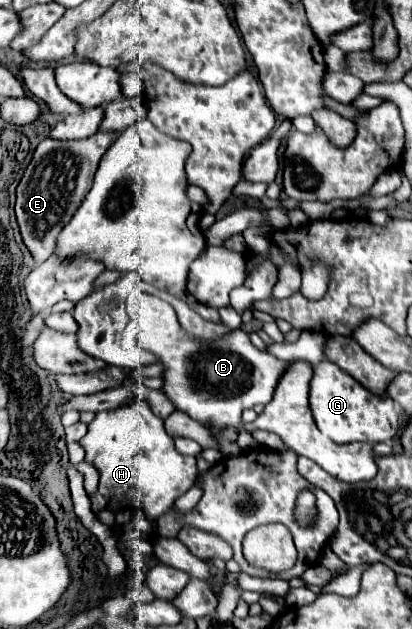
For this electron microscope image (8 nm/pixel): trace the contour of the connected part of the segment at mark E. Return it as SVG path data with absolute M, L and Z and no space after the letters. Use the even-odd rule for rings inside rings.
M96 133L94 137L80 141L54 141L44 139L26 167L22 181L16 189L16 221L22 233L22 241L34 257L36 265L46 261L54 253L56 237L64 227L64 221L70 221L74 211L84 201L86 193L92 187L92 179L98 167L100 157L112 145L116 133Z

